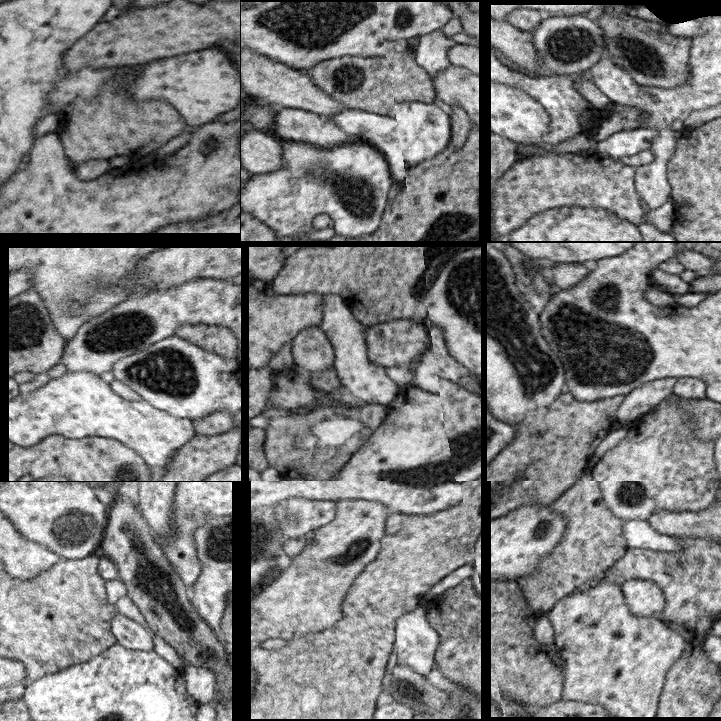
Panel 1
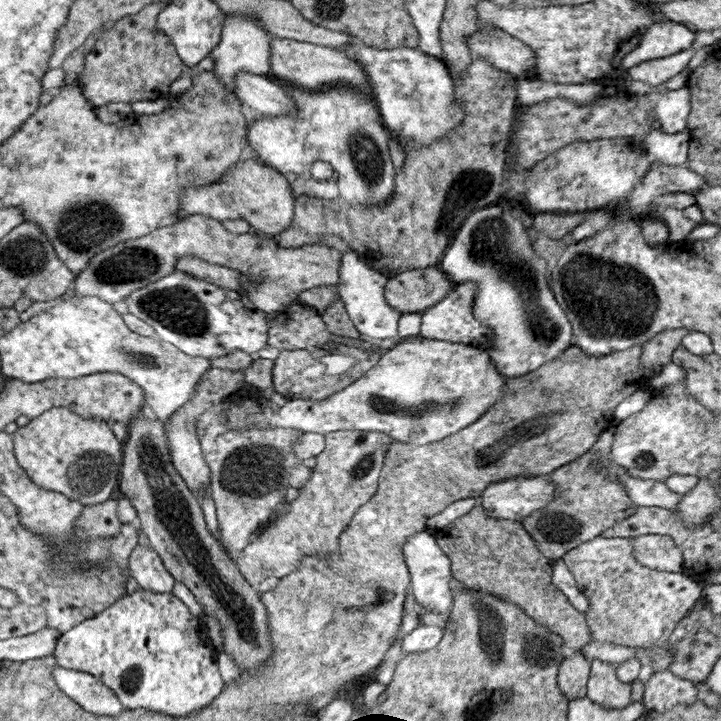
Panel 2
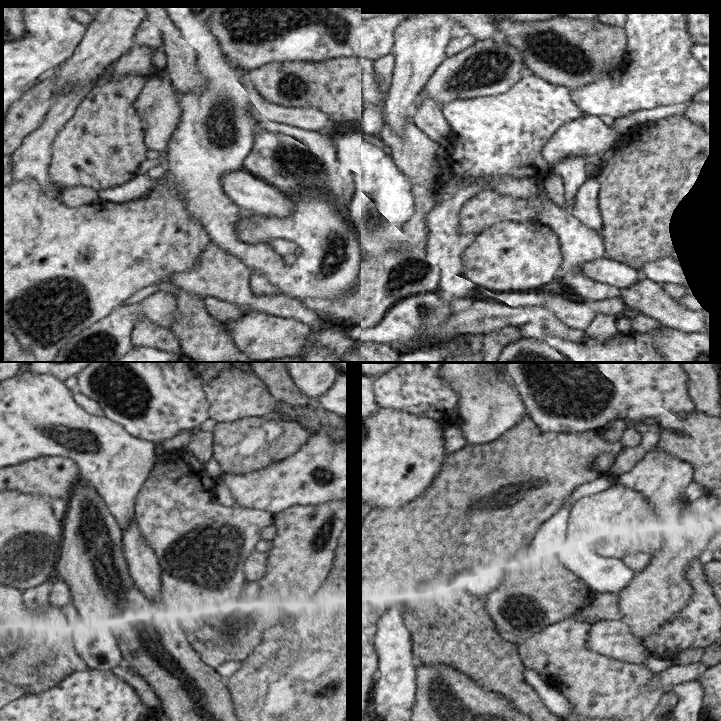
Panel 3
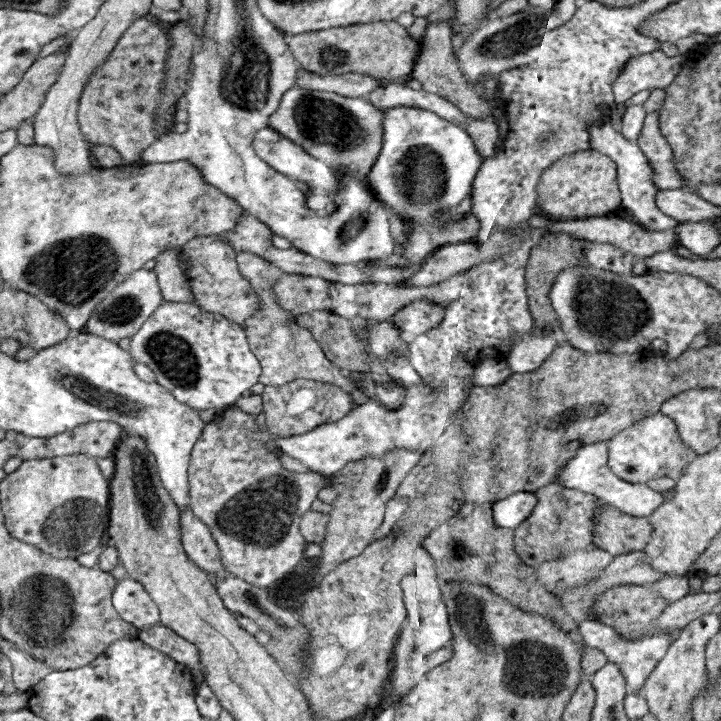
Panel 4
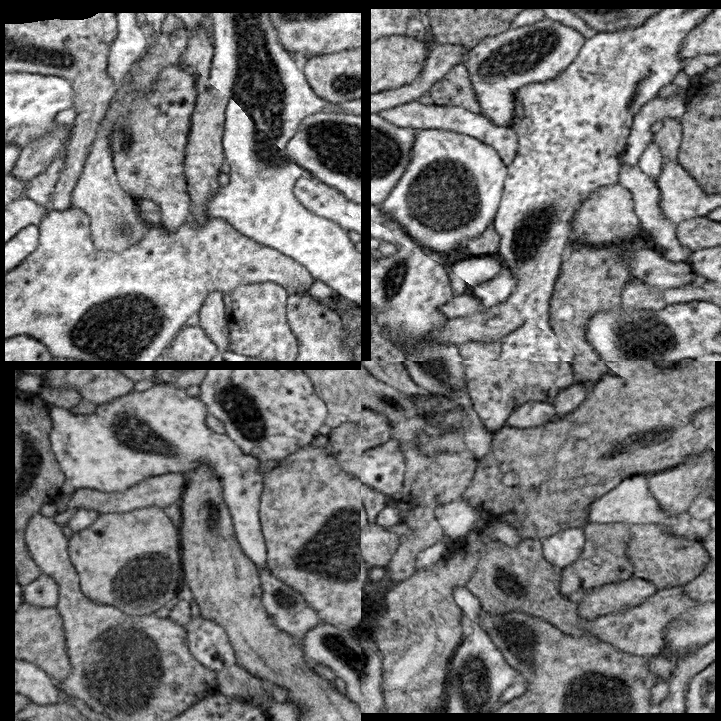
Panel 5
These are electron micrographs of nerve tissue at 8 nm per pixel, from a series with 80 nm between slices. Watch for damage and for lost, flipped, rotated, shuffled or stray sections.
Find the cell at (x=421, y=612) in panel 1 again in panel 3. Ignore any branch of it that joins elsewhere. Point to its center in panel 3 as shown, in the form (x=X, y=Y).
(x=395, y=685)

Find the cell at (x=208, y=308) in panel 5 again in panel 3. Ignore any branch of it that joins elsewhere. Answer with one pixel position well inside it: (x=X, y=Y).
(x=144, y=333)

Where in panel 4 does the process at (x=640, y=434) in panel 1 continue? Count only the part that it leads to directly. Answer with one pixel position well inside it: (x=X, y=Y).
(x=652, y=449)

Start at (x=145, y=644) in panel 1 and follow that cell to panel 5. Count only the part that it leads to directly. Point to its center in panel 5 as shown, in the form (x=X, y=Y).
(x=207, y=642)

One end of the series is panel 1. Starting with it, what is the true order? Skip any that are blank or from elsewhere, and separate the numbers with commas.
1, 2, 3, 4, 5

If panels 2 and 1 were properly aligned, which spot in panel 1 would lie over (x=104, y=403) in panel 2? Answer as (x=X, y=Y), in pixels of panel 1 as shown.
(x=99, y=468)

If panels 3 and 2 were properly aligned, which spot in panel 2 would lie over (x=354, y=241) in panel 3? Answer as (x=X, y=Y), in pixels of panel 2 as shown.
(x=387, y=162)

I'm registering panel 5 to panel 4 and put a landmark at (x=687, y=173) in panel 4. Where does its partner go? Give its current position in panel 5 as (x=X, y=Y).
(x=709, y=198)

